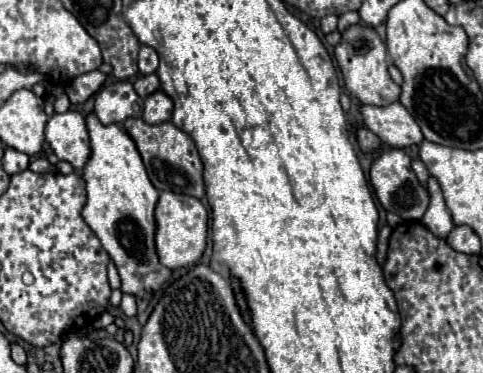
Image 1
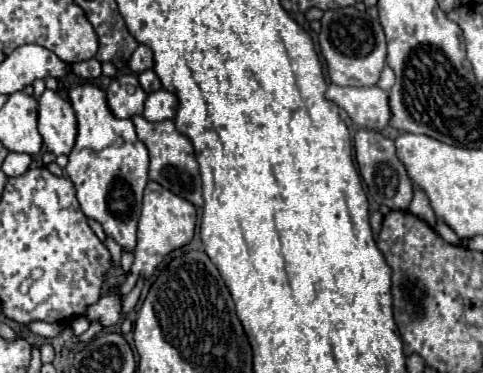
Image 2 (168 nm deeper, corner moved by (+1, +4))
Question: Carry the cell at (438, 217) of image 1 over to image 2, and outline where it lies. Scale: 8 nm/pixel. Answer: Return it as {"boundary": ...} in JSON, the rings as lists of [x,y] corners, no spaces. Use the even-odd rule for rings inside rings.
{"boundary":[[[438,222],[436,232],[438,232],[446,242],[450,242],[450,244],[460,244],[460,242],[462,242],[462,240],[452,232],[452,228],[450,228],[450,226],[446,226],[444,222]]]}

